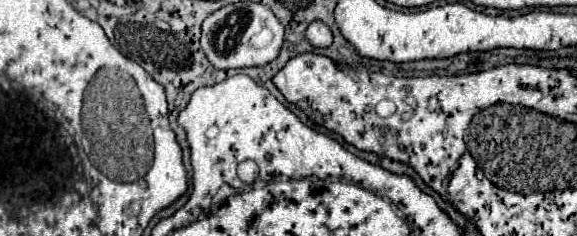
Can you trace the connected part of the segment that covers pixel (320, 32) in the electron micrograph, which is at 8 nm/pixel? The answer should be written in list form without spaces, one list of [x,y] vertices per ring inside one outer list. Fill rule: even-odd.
[[[314,21],[314,23],[310,23],[308,29],[306,29],[306,39],[308,39],[314,47],[324,49],[324,47],[330,47],[330,43],[332,43],[332,31],[328,29],[326,23]]]

